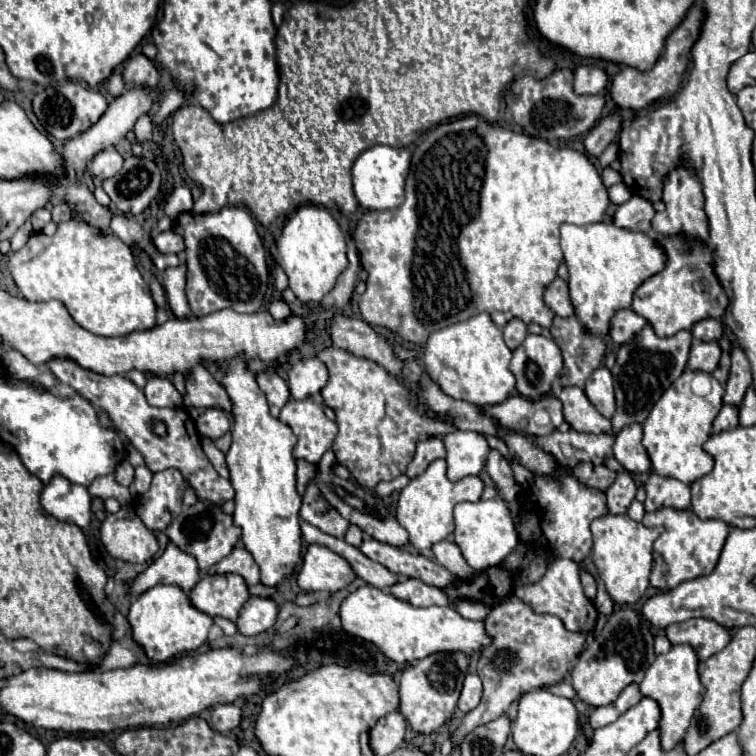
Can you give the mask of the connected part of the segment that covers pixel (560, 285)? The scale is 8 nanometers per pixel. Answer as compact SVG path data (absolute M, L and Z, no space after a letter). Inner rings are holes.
M556 278L548 288L546 288L546 306L558 314L558 316L572 316L574 314L574 306L570 302L568 296L568 284L562 278Z

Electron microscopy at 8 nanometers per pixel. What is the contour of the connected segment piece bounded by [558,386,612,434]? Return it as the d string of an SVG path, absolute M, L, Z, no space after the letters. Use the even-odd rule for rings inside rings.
M568 386L558 396L564 408L564 420L570 424L576 432L590 432L590 434L602 434L610 432L610 420L604 418L588 400L586 392L576 386Z

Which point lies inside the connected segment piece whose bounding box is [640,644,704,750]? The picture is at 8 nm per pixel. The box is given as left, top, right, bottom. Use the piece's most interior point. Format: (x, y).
(672, 680)

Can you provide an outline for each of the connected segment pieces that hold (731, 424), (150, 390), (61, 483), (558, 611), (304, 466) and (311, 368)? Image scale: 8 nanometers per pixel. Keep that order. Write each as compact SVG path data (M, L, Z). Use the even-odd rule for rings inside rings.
M724 404L718 418L714 420L714 432L722 432L722 430L730 430L738 426L738 406L732 404Z
M150 376L144 394L148 402L156 408L180 408L182 406L182 396L174 388L174 384L168 378L162 376Z
M56 476L42 492L42 508L60 522L86 528L92 522L92 496L88 488L68 484L62 476Z
M552 558L548 564L548 570L540 582L530 584L530 586L520 584L520 588L514 588L514 594L520 596L526 604L530 604L534 612L540 612L540 614L548 612L548 614L558 616L564 622L564 626L572 632L590 632L596 624L598 610L592 604L592 600L588 600L582 592L580 566L574 560Z
M298 462L298 472L296 472L298 494L304 494L304 488L306 488L306 484L312 480L312 476L316 476L316 464L310 464L310 462Z
M318 356L300 358L292 362L288 370L288 388L292 398L296 400L302 400L310 394L318 394L326 382L328 382L328 368Z

